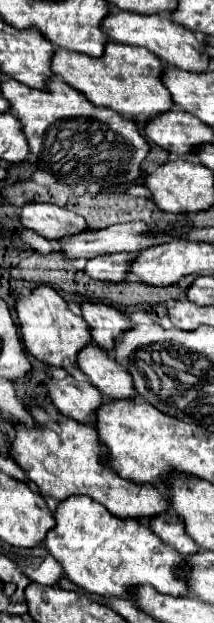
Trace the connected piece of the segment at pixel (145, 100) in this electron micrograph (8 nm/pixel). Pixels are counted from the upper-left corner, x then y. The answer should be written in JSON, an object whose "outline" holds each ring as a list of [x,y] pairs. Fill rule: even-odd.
{"outline":[[[107,42],[105,52],[99,58],[59,48],[51,58],[51,72],[67,82],[71,88],[81,92],[89,102],[97,106],[107,106],[127,118],[153,118],[171,108],[169,92],[161,84],[163,64],[145,48]]]}

